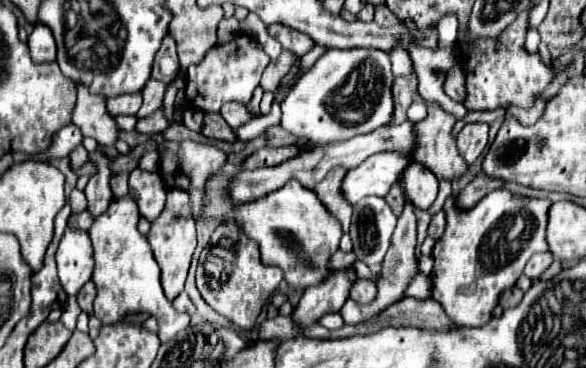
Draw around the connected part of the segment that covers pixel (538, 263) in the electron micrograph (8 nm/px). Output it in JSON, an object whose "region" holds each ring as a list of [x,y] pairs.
{"region":[[[547,251],[547,253],[537,253],[537,255],[533,255],[533,257],[527,261],[523,273],[525,273],[529,279],[537,279],[537,277],[551,265],[551,261],[553,261],[553,255],[551,255],[549,251]]]}

